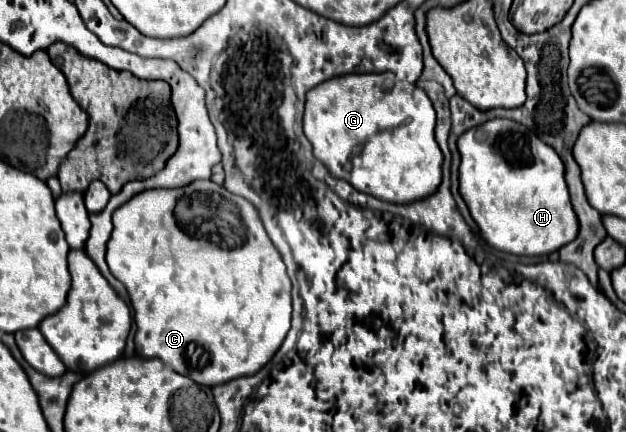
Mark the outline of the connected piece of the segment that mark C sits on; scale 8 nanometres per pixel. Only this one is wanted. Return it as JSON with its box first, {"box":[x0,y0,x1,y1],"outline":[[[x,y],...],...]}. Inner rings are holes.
{"box":[107,180,291,388],"outline":[[[195,180],[183,188],[173,188],[173,190],[145,190],[141,194],[133,196],[129,202],[125,202],[125,206],[119,206],[113,212],[113,234],[107,244],[107,264],[109,264],[111,274],[127,288],[127,294],[131,294],[131,306],[135,310],[135,324],[137,324],[137,332],[135,332],[137,354],[145,356],[145,358],[159,358],[163,364],[171,366],[177,374],[189,376],[193,382],[197,382],[201,386],[211,388],[211,386],[229,382],[237,376],[249,376],[253,372],[259,372],[273,358],[273,354],[283,344],[283,340],[289,332],[289,326],[291,326],[291,282],[289,282],[285,264],[283,264],[277,248],[269,240],[255,206],[241,196],[229,194],[223,186],[217,186],[211,180]],[[209,192],[217,192],[217,196],[225,196],[225,200],[229,200],[229,204],[237,204],[237,212],[241,212],[237,216],[241,216],[241,228],[245,228],[241,248],[217,248],[217,244],[209,244],[209,240],[205,240],[205,236],[197,236],[197,228],[193,228],[193,224],[197,224],[197,212],[201,212],[201,196],[209,196]]]}

